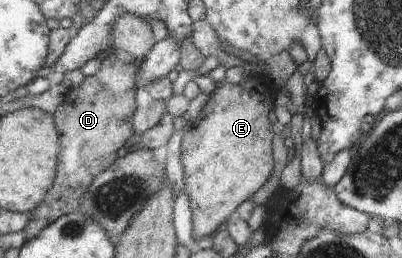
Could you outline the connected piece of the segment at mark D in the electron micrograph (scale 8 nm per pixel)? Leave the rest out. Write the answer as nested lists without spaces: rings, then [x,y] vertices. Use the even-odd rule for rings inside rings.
[[[117,54],[110,56],[101,63],[101,68],[97,74],[92,77],[86,77],[81,87],[71,88],[65,95],[61,106],[52,114],[54,123],[59,135],[60,149],[57,157],[56,175],[53,179],[53,184],[45,193],[43,200],[37,208],[34,208],[30,213],[30,219],[23,229],[26,242],[37,238],[37,235],[52,222],[55,222],[63,215],[71,214],[73,211],[82,208],[82,198],[89,190],[89,185],[92,180],[101,174],[105,169],[108,169],[113,161],[118,157],[117,150],[125,147],[125,142],[134,133],[132,131],[132,116],[137,107],[135,104],[136,72],[138,71],[139,63],[123,64],[118,59]]]

